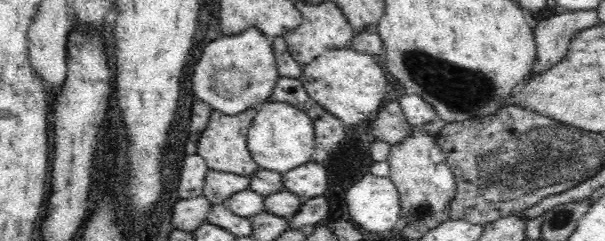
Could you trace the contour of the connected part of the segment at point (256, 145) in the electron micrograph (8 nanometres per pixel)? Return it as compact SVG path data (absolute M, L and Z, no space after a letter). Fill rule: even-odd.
M264 102L257 106L257 114L250 125L247 147L260 169L286 172L312 161L315 149L315 127L311 116L288 102Z

